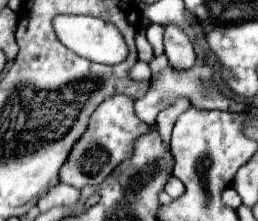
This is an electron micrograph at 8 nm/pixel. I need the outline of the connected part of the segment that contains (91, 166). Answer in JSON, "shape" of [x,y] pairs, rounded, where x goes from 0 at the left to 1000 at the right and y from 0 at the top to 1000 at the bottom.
{"shape":[[[446,430],[407,448],[353,520],[345,575],[322,602],[322,620],[291,647],[260,719],[260,747],[236,756],[236,783],[229,783],[236,819],[298,855],[322,855],[329,837],[384,837],[477,719],[508,710],[516,638],[539,611],[570,602],[570,584],[585,593],[585,575],[554,557],[516,502],[516,448],[484,430]]]}

